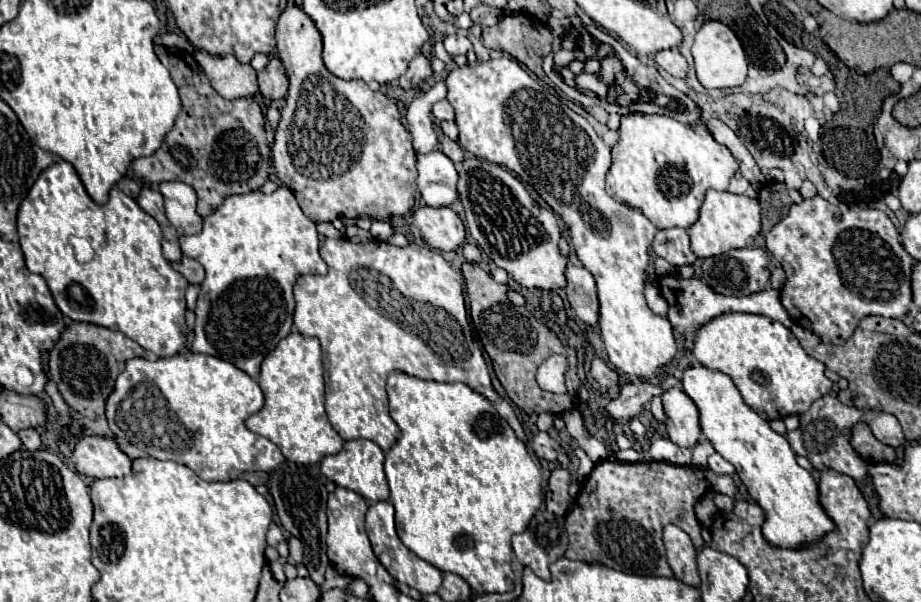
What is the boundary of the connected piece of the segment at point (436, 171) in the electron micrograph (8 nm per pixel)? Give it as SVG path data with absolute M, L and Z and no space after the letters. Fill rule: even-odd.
M439 149L417 155L417 189L429 207L451 207L457 201L457 169Z

